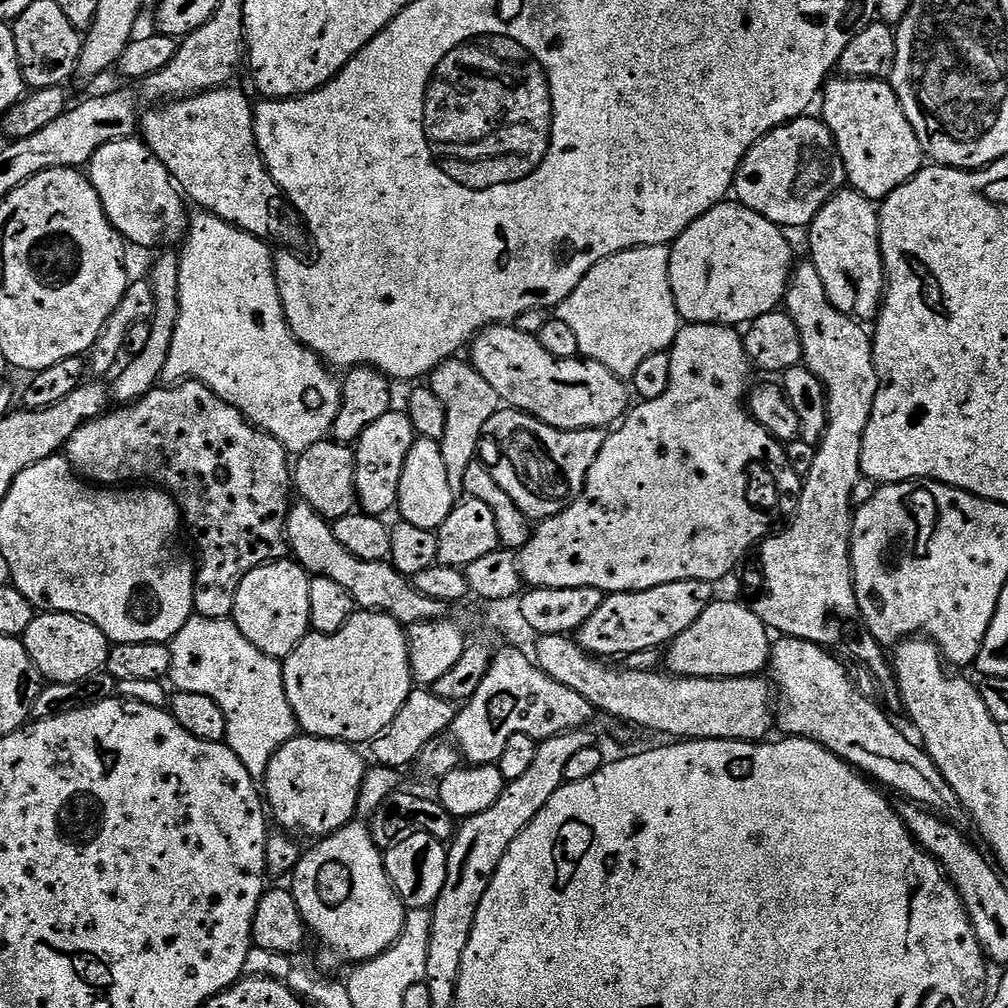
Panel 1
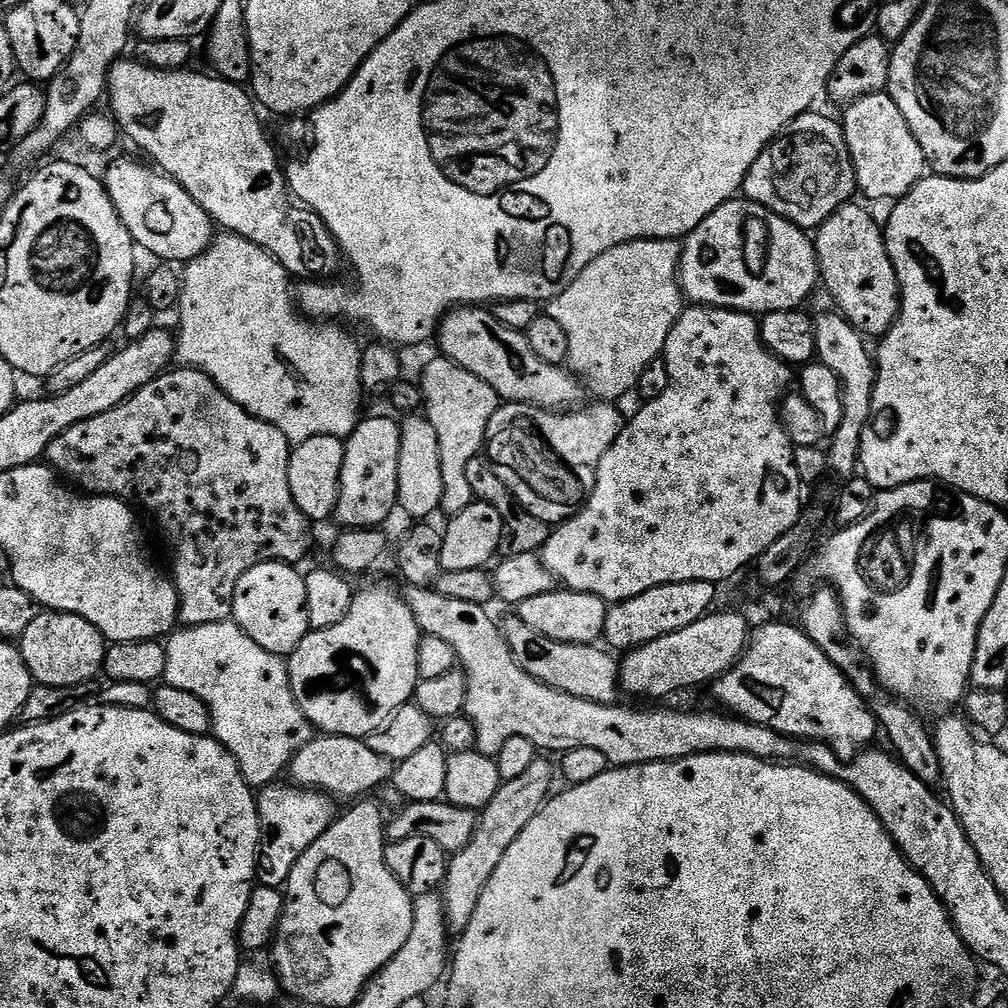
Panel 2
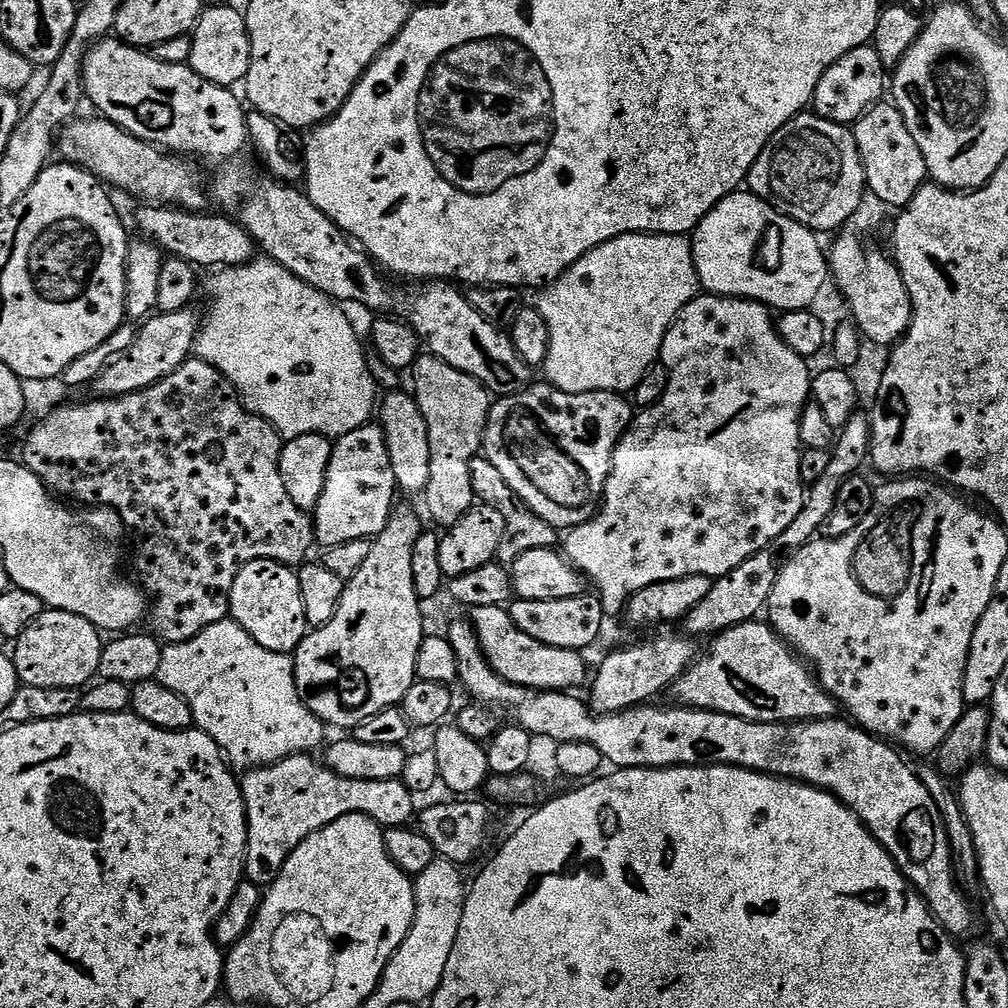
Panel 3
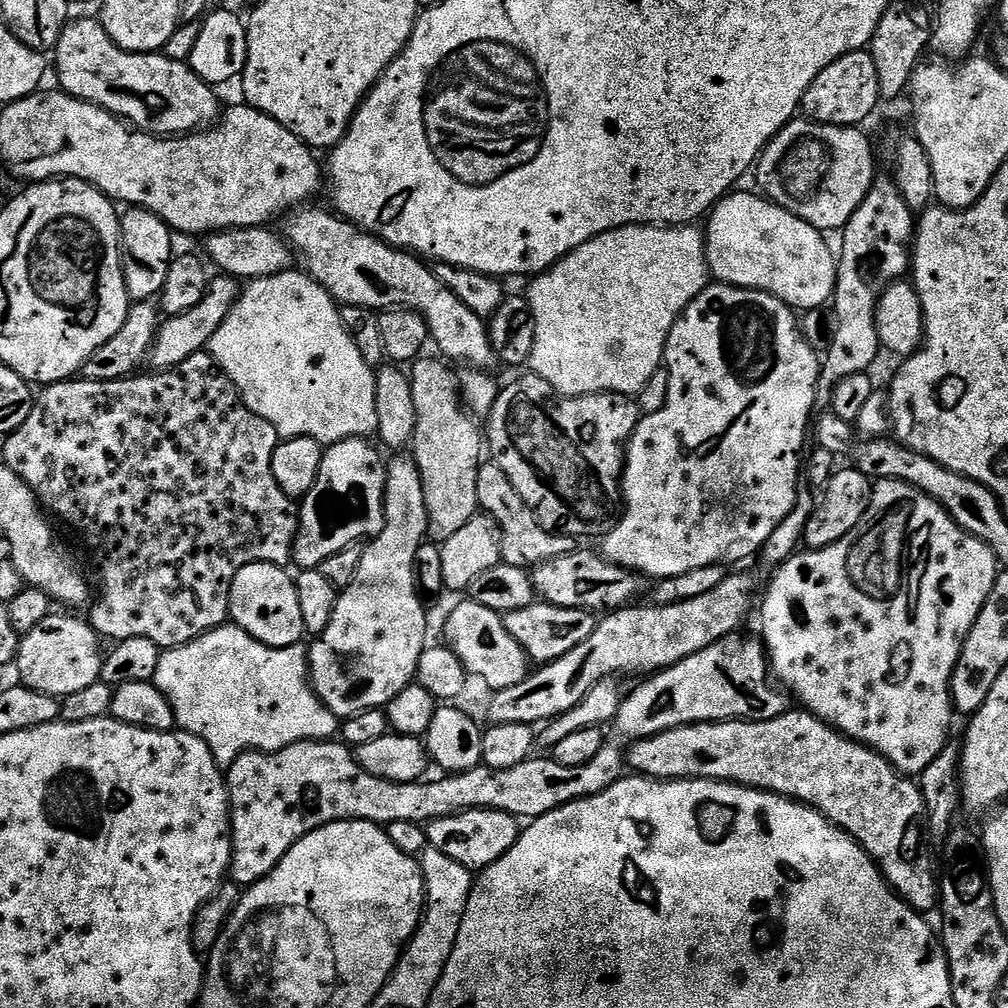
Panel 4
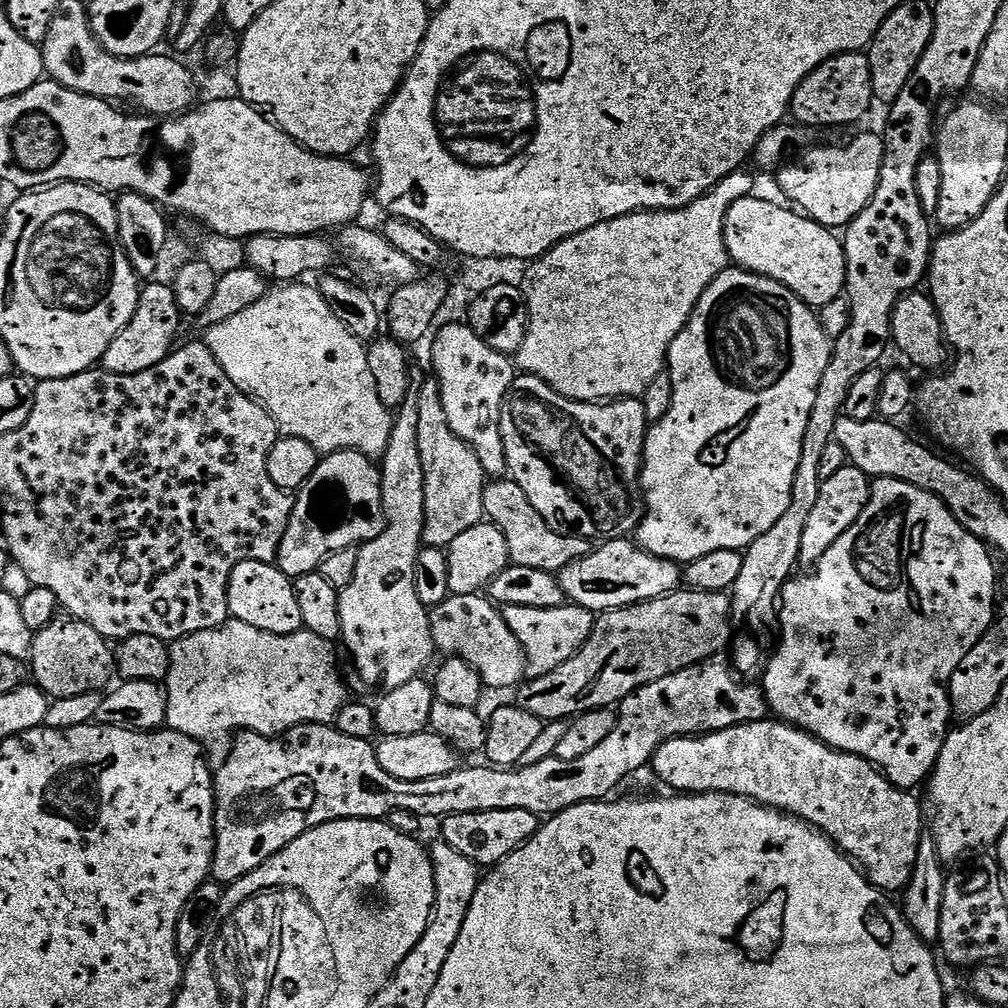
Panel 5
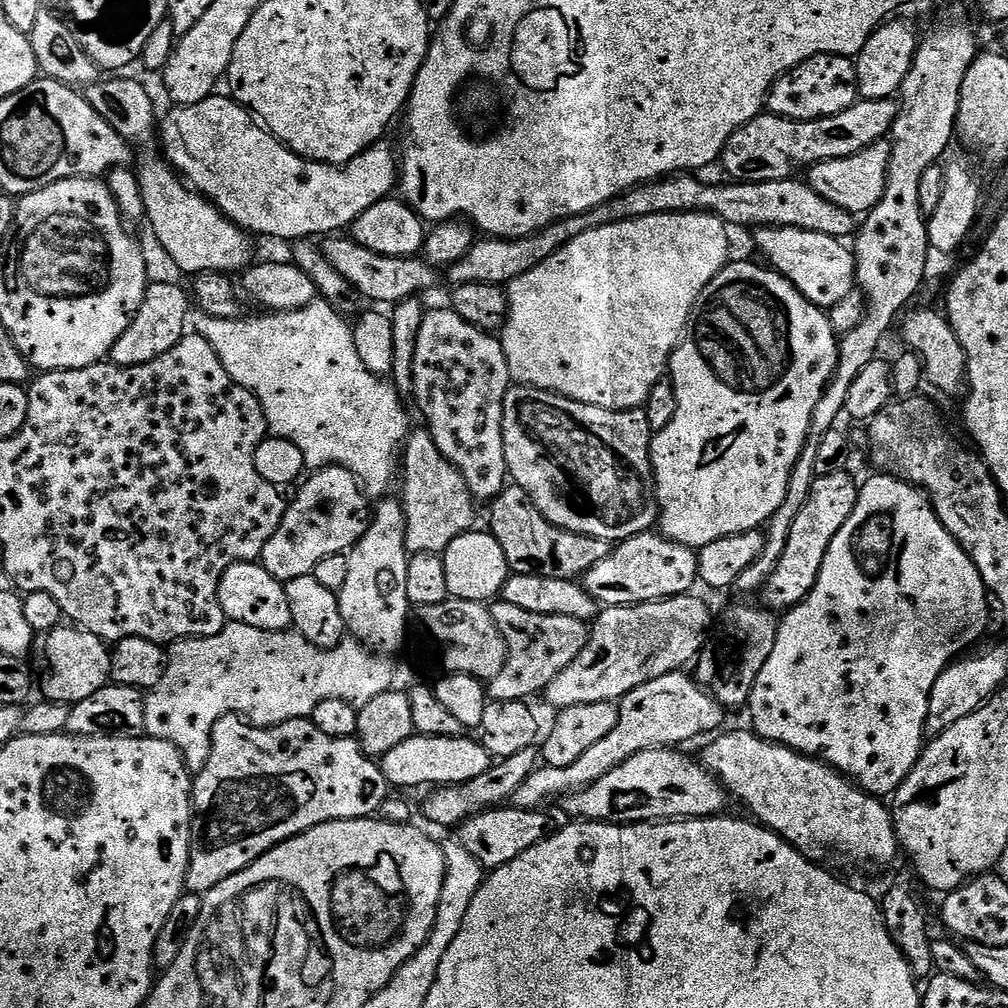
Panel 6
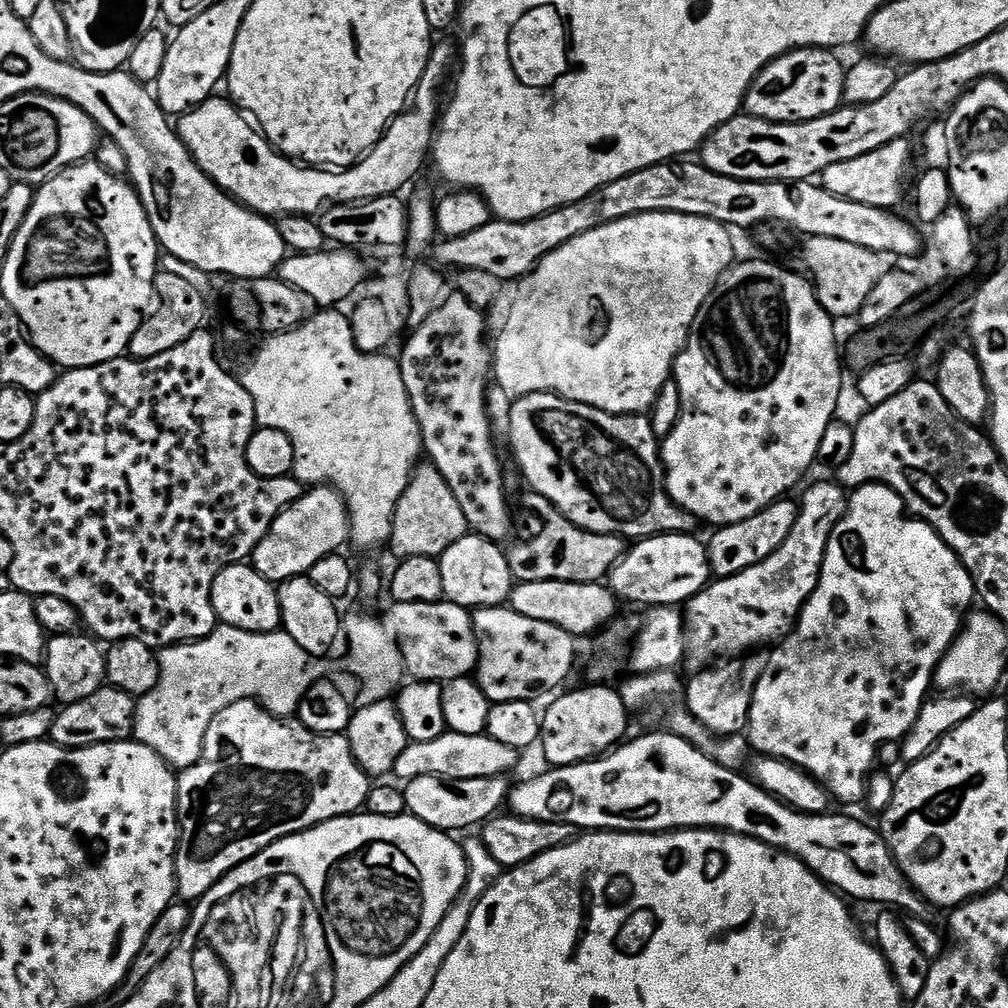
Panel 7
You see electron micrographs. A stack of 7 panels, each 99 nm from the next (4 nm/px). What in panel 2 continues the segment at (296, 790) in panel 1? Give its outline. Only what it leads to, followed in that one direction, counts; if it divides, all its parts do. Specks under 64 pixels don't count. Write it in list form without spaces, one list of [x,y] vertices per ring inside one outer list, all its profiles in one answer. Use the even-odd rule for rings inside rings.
[[[320,734],[296,752],[290,765],[290,776],[291,772],[290,780],[293,785],[319,790],[341,801],[344,799],[352,802],[357,798],[367,797],[379,784],[386,783],[388,775],[391,772],[393,775],[394,764],[382,754],[374,754],[374,750],[370,750],[363,739]]]

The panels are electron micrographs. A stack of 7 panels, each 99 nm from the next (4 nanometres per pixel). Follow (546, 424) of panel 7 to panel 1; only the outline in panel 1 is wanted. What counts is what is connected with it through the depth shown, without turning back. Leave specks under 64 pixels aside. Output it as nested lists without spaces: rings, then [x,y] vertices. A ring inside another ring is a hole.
[[[504,406],[494,414],[494,418],[490,418],[490,422],[486,422],[486,426],[482,426],[478,460],[487,468],[494,482],[498,482],[498,486],[514,498],[514,506],[518,506],[518,510],[522,510],[529,520],[539,522],[566,510],[582,495],[590,466],[594,466],[605,439],[603,428],[579,428],[573,432],[558,430],[554,426],[546,426],[546,422],[530,414]]]

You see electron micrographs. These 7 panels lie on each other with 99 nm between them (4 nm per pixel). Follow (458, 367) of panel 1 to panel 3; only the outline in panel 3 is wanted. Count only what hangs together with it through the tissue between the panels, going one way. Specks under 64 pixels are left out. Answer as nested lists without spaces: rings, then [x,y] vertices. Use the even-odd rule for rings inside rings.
[[[431,354],[416,357],[410,369],[411,391],[426,418],[426,430],[430,433],[430,480],[422,493],[428,516],[435,527],[447,530],[470,511],[477,503],[474,486],[470,482],[470,462],[481,451],[484,427],[488,425],[490,393],[470,374],[454,370]]]

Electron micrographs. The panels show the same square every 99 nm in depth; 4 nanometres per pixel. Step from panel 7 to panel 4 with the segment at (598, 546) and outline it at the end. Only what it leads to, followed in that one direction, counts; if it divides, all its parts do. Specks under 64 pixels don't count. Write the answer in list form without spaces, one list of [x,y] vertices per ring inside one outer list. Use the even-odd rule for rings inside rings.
[[[494,462],[481,463],[478,470],[478,502],[479,511],[498,522],[500,558],[503,563],[528,570],[537,564],[545,564],[548,560],[577,551],[577,537],[547,532],[536,520],[530,506],[522,502],[522,494],[514,490],[510,478],[506,478],[506,474]]]

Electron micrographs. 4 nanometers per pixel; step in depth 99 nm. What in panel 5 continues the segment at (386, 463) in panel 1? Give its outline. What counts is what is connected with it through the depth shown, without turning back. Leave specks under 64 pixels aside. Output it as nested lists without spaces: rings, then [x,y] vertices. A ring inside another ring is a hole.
[[[330,452],[321,459],[320,465],[310,474],[310,478],[295,493],[290,522],[280,543],[275,565],[289,578],[305,576],[319,569],[320,563],[334,550],[346,550],[363,546],[369,540],[378,538],[384,529],[382,510],[382,486],[380,469],[373,457],[363,456],[360,452]]]

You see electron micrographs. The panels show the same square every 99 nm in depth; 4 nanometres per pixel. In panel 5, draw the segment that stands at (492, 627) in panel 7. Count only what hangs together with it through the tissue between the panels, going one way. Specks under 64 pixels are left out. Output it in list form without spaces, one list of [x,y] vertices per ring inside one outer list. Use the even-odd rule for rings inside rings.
[[[568,602],[558,608],[503,605],[502,615],[506,626],[524,648],[526,672],[529,677],[545,676],[550,670],[558,670],[562,662],[574,658],[574,654],[588,641],[594,623],[593,613]]]

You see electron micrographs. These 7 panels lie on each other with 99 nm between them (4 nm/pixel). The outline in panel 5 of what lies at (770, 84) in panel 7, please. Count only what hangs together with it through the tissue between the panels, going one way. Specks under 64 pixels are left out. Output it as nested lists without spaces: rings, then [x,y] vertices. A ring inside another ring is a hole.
[[[844,52],[822,62],[822,66],[802,78],[798,90],[792,95],[790,116],[797,120],[797,125],[805,124],[808,128],[844,128],[847,124],[858,123],[871,104],[874,104],[874,97],[867,55],[864,52]]]

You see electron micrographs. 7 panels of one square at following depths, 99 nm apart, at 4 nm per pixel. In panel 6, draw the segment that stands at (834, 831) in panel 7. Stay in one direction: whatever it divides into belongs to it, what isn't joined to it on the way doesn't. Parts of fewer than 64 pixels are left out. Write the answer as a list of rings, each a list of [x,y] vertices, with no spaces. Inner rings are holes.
[[[651,748],[642,754],[634,754],[622,766],[610,770],[606,778],[598,778],[582,792],[574,792],[563,801],[569,817],[585,820],[603,820],[606,824],[643,824],[645,822],[663,822],[681,818],[699,818],[701,816],[719,816],[730,801],[729,793],[723,784],[704,767],[699,759],[691,760],[683,756],[683,751],[671,748]]]

